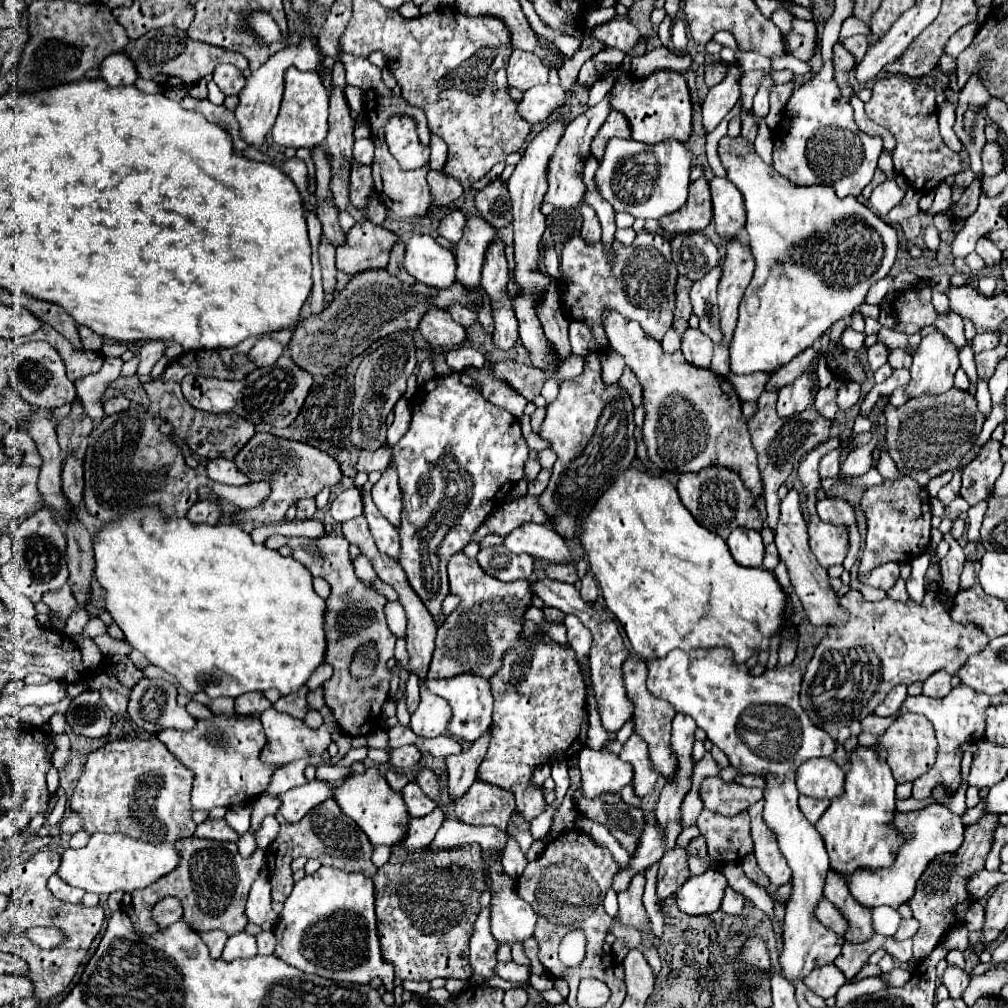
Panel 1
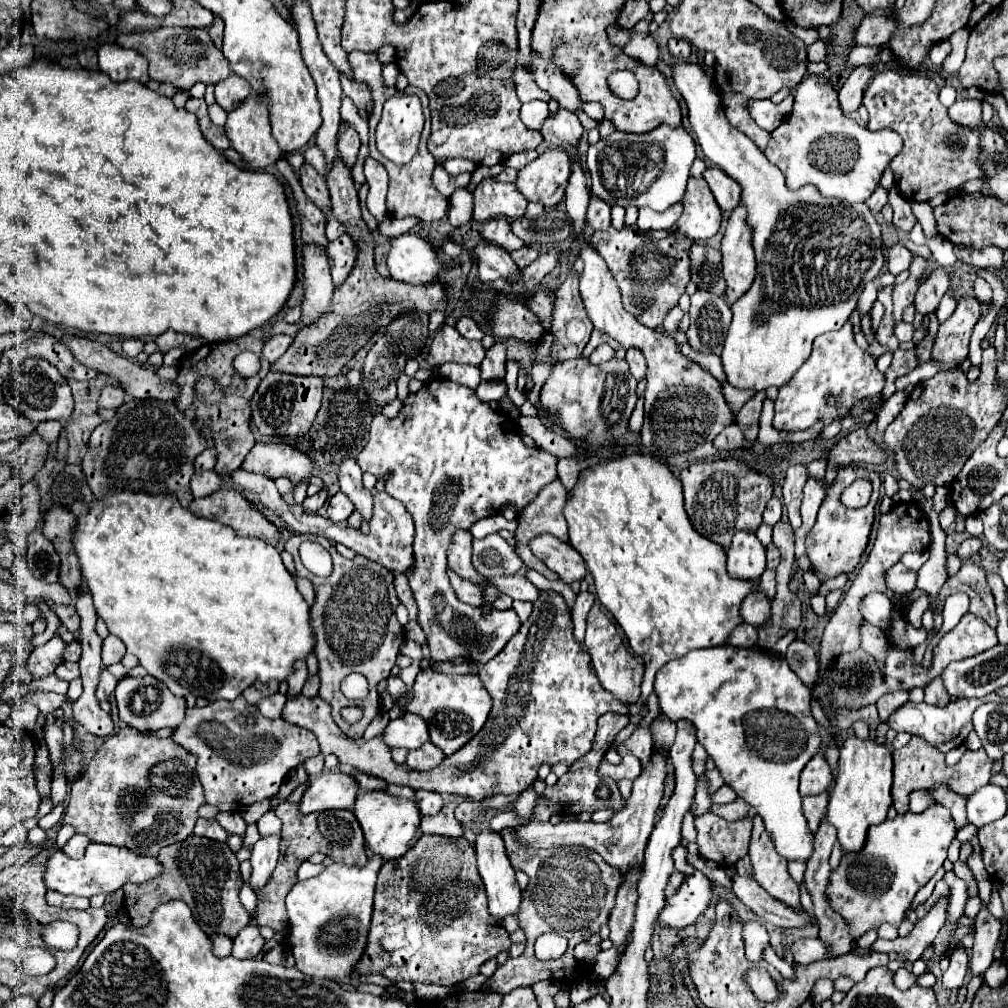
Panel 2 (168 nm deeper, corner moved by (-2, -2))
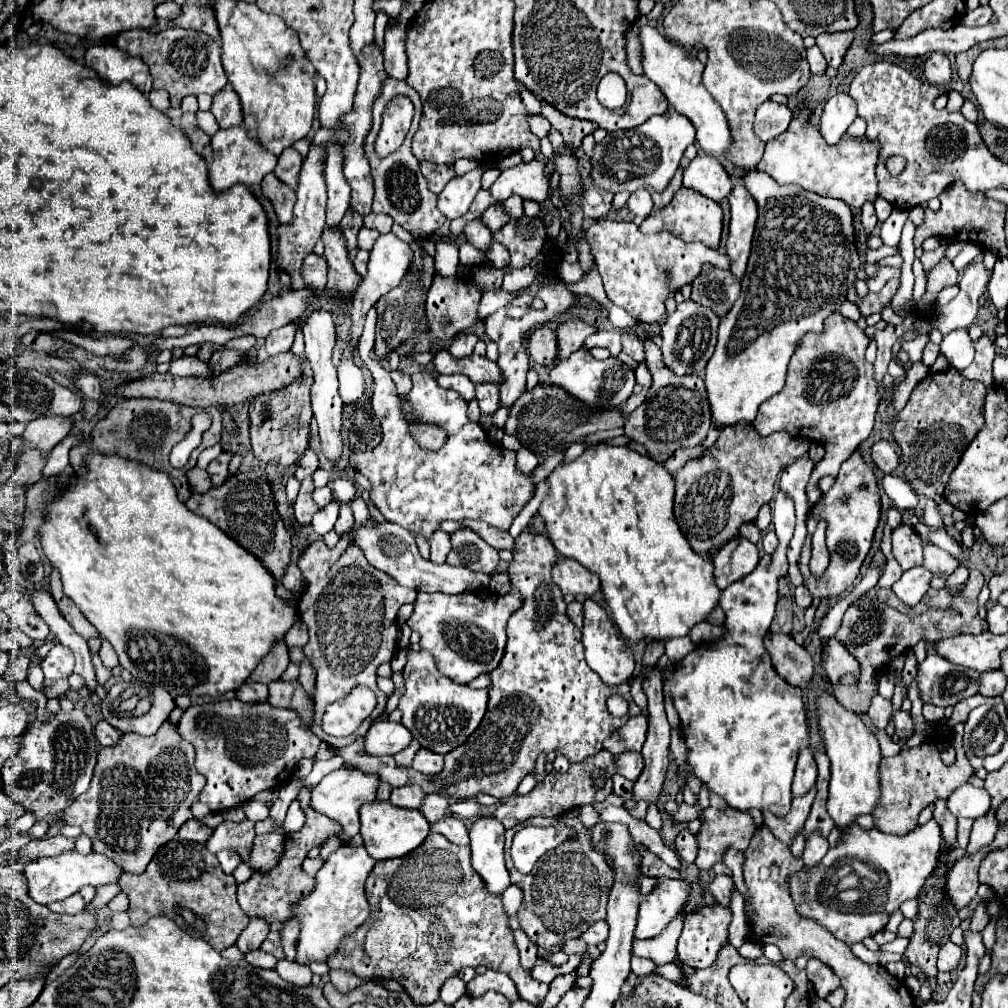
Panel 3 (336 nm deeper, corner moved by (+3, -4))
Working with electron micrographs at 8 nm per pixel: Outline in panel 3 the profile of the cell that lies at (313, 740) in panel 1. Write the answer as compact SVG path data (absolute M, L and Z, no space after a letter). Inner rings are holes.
M244 683L236 691L236 695L244 703L266 703L268 701L268 687L266 685L248 685L248 683Z

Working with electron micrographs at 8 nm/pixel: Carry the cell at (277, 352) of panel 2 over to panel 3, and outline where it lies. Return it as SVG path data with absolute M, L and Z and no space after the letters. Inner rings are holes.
M290 323L286 327L270 331L270 335L266 337L266 351L268 351L268 355L278 355L278 353L290 351L292 341L294 341L294 325Z

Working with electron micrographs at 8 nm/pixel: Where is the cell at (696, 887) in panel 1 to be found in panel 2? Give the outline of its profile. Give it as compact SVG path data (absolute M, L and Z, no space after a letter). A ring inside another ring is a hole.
M695 871L685 877L673 897L667 897L657 923L663 927L687 927L709 907L711 897L711 881Z

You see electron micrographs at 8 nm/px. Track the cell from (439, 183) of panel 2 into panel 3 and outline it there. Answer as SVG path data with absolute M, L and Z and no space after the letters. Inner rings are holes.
M422 161L422 163L420 163L420 169L422 169L422 175L424 175L426 181L428 181L430 191L436 193L436 195L446 187L446 183L448 183L452 177L456 177L454 165L436 165L436 163L426 163L426 161Z

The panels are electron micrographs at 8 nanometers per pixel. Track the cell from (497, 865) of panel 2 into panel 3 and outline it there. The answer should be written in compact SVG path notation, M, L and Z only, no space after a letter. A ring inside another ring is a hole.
M480 817L470 829L472 867L482 877L488 893L502 895L510 887L504 865L504 827L492 817Z

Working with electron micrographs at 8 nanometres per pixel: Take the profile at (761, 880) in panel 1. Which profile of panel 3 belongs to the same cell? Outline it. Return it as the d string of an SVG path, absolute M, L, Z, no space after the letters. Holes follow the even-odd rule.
M716 875L716 879L708 885L708 891L714 895L714 899L728 907L730 905L730 897L732 897L732 877L726 877L726 875Z

